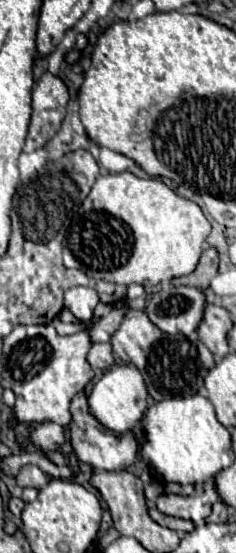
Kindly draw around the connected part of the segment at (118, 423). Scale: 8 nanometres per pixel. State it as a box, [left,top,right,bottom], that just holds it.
[89,364,147,432]

